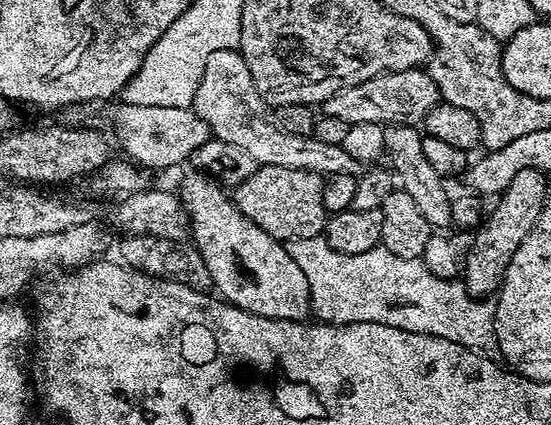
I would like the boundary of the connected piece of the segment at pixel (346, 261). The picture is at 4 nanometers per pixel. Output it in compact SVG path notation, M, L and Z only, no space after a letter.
M384 247L369 253L329 257L329 265L300 265L307 278L310 308L322 322L334 325L383 323L403 331L451 339L483 357L496 358L495 305L469 294L464 280L430 277L420 259L399 259Z

